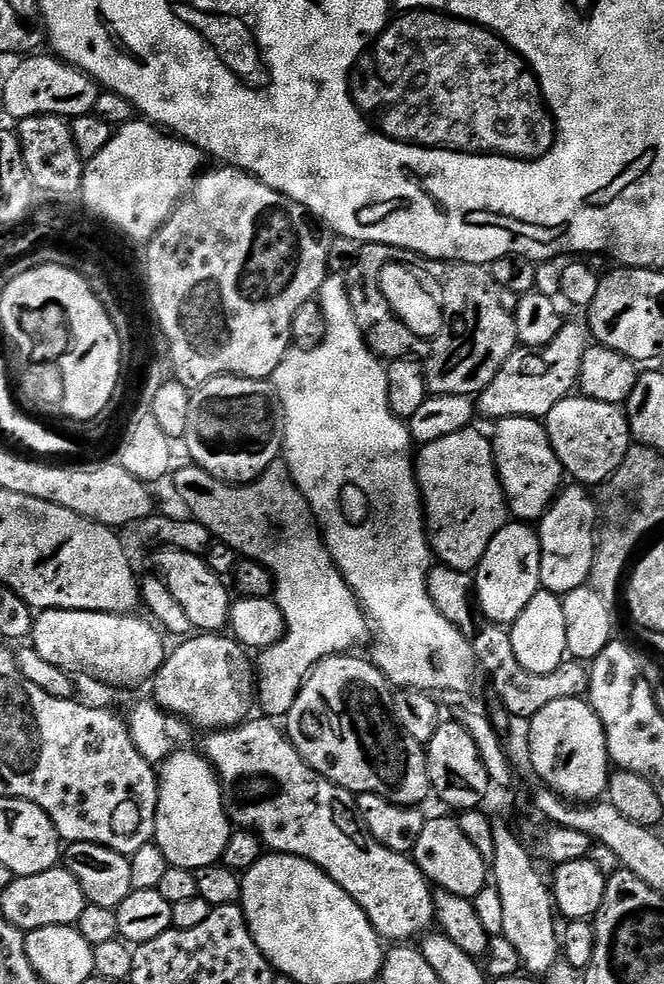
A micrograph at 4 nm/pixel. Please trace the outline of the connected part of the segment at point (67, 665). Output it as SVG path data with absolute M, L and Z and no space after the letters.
M45 608L32 621L30 644L50 666L58 666L69 674L92 676L116 690L132 688L135 684L147 685L164 665L165 637L155 623L138 617L136 614Z

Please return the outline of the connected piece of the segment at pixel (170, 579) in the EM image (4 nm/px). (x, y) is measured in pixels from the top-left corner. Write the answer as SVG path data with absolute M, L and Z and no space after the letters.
M160 548L152 556L155 575L164 581L165 586L174 594L174 599L190 618L193 629L204 634L220 634L229 627L228 616L232 613L234 603L230 588L222 581L221 573L209 566L204 556L195 556L186 550L177 548Z

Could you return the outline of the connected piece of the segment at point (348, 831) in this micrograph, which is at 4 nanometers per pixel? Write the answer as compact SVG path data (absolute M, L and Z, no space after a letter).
M257 718L249 719L245 723L236 725L234 728L212 730L205 735L208 737L204 740L202 752L208 763L216 769L217 776L220 777L220 789L224 795L224 813L228 815L229 821L231 821L237 829L255 832L256 835L260 837L261 845L263 845L265 849L285 856L300 856L304 860L309 860L314 866L318 866L330 879L334 882L338 882L338 886L342 886L342 890L346 890L346 894L350 894L350 898L354 898L354 902L358 902L358 906L364 911L366 918L370 918L370 922L374 926L376 933L385 941L412 942L417 938L423 937L425 933L433 927L436 919L436 911L434 910L434 902L432 901L433 889L430 887L428 879L422 874L422 870L416 865L415 860L412 859L411 855L395 852L379 844L379 842L364 829L363 824L360 823L359 816L356 815L356 796L346 791L344 788L340 788L334 782L330 782L326 778L319 776L317 772L300 757L298 750L292 745L287 735L285 735L281 729L279 732L279 730L272 725L275 723L273 723L271 719L256 719Z

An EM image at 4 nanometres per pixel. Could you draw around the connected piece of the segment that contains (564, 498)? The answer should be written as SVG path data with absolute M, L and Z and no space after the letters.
M580 486L565 487L538 522L540 587L543 591L554 592L561 598L570 590L585 587L592 578L597 542L593 525L598 520L598 509L593 497L584 492L587 491Z

